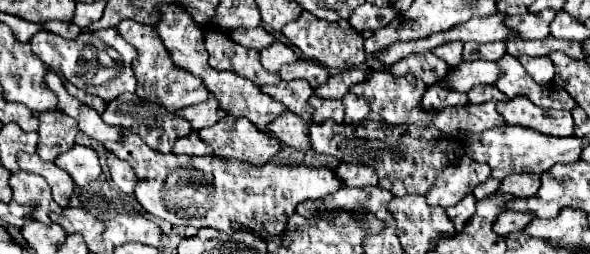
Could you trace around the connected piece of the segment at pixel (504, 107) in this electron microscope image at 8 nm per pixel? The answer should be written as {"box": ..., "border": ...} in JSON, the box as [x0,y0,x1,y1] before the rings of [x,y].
{"box":[497,96,574,137],"border":[[[523,96],[507,102],[497,102],[497,112],[505,118],[505,124],[519,124],[541,134],[568,137],[574,132],[574,121],[569,111],[547,110],[535,106]]]}

